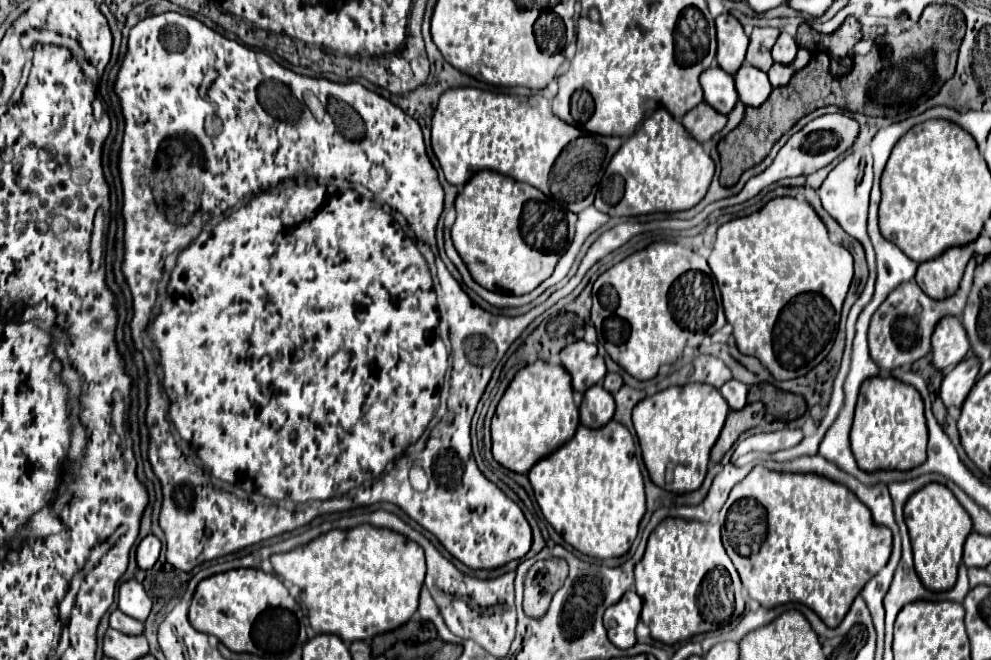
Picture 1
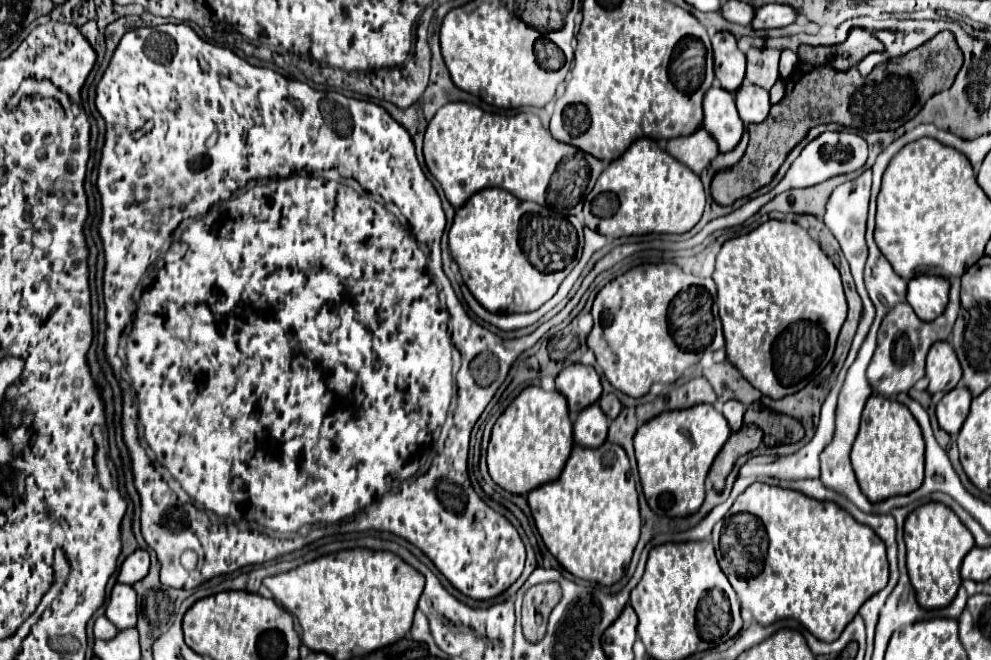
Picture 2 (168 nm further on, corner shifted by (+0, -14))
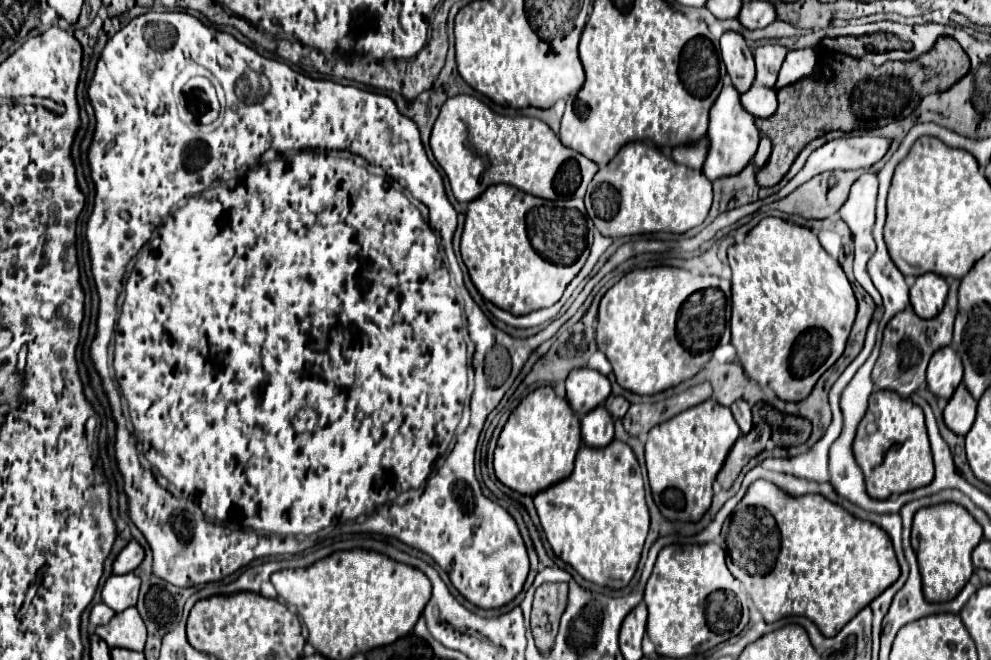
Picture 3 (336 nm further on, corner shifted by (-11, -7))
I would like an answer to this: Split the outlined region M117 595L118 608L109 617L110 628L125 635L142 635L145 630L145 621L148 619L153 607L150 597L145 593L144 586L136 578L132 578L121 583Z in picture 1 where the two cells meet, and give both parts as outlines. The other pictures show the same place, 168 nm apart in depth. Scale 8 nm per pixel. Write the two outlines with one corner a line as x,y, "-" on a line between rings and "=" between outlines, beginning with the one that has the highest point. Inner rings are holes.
136,578
122,582
117,595
117,609
141,622
148,619
153,604
148,594
145,593
144,586
=
119,609
111,613
109,619
110,628
120,631
120,633
124,633
125,635
142,635
144,633
145,622
133,619

